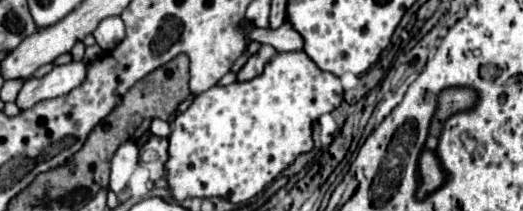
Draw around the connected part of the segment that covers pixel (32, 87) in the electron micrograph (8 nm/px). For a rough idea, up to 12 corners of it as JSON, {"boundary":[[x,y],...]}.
{"boundary":[[70,61],[42,79],[26,79],[16,105],[66,95],[86,77],[86,63]]}

